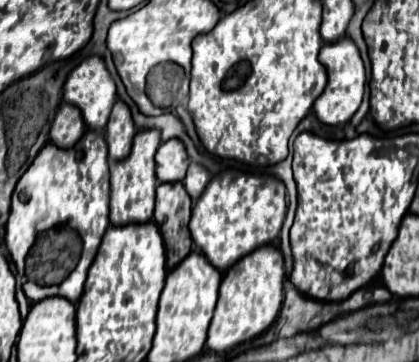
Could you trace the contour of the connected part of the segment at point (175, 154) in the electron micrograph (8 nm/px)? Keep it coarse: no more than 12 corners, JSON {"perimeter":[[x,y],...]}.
{"perimeter":[[168,139],[156,153],[162,183],[182,181],[190,165],[180,139]]}

